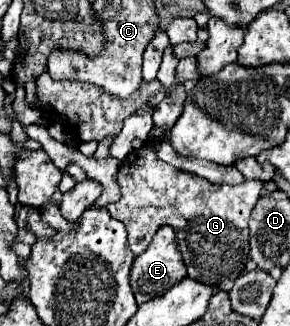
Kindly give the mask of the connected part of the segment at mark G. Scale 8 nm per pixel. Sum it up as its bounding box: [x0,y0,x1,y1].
[106,143,262,291]

